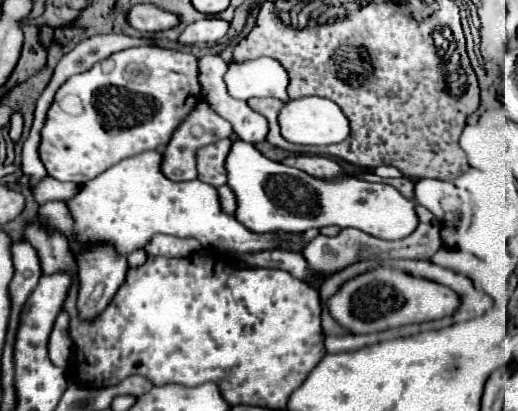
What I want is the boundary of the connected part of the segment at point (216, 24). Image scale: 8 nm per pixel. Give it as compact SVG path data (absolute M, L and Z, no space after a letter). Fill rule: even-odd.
M206 16L189 26L185 26L179 34L179 42L183 44L217 44L229 30L229 22L216 16Z

